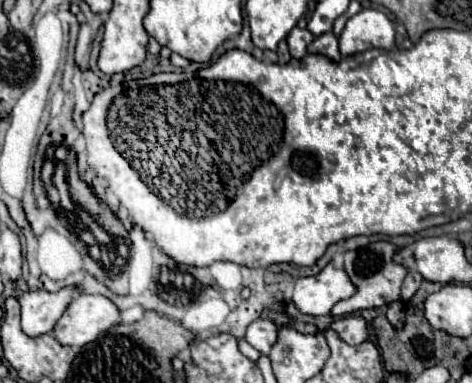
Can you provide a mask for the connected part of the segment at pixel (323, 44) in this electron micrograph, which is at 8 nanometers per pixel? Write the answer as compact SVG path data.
M324 33L320 37L316 37L310 47L308 47L308 53L316 53L316 55L324 55L332 61L340 61L342 55L340 55L340 49L338 49L338 37L334 33Z

